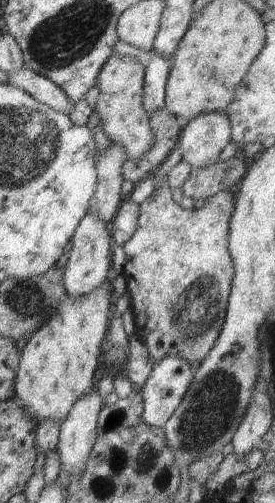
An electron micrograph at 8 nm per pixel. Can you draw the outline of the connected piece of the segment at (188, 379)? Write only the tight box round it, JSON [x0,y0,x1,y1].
[139,356,198,428]

